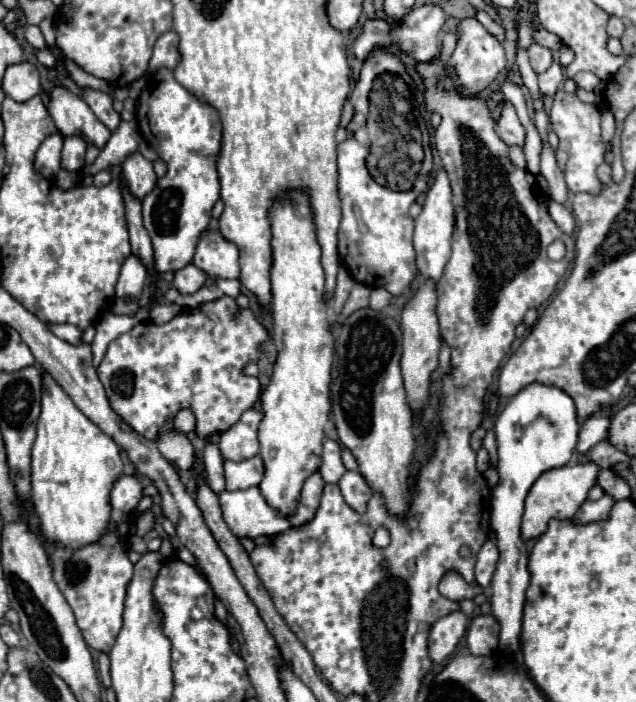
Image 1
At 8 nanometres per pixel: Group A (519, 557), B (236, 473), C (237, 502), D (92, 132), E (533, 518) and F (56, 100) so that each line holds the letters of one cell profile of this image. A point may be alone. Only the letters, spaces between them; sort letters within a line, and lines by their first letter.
A
B
C
D F
E

